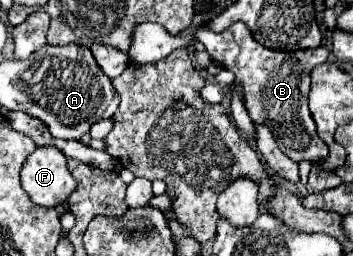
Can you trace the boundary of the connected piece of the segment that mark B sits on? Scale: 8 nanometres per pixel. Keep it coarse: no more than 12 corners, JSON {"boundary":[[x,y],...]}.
{"boundary":[[245,23],[197,29],[247,113],[293,161],[329,149],[307,107],[325,47],[273,51]]}

